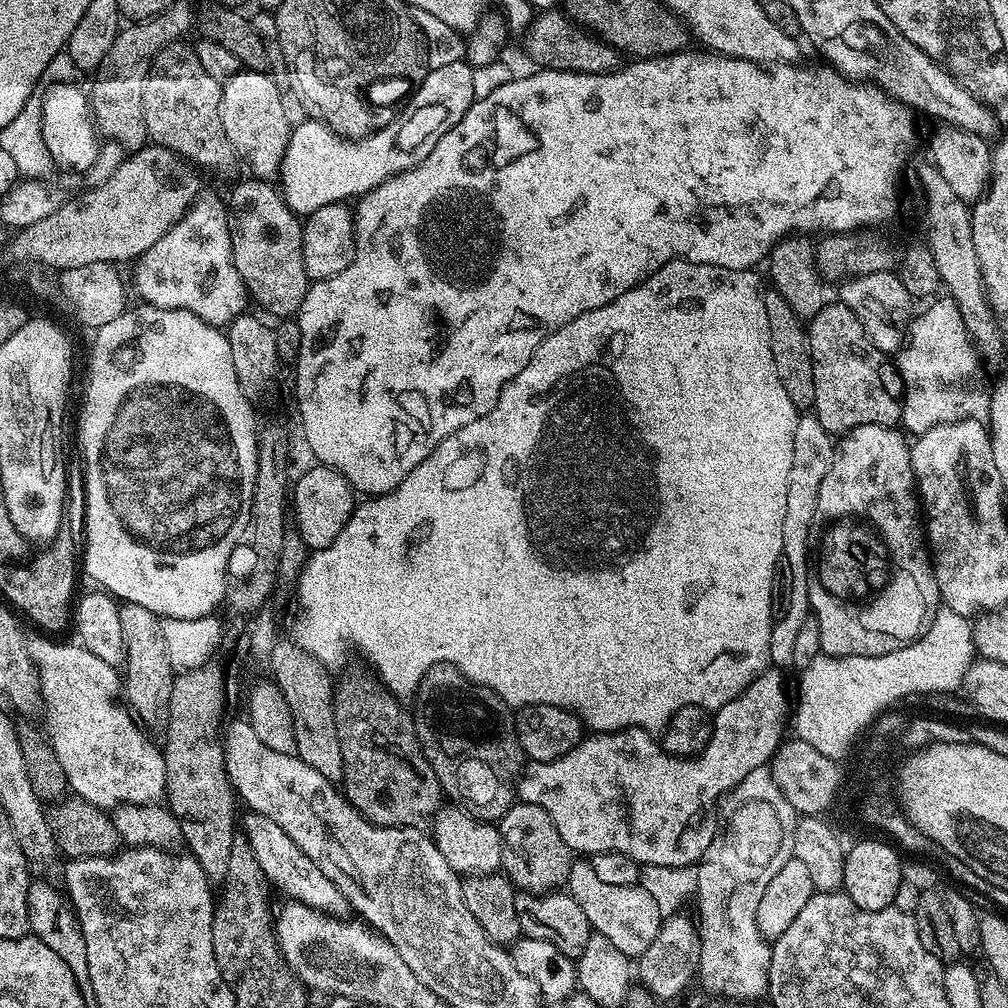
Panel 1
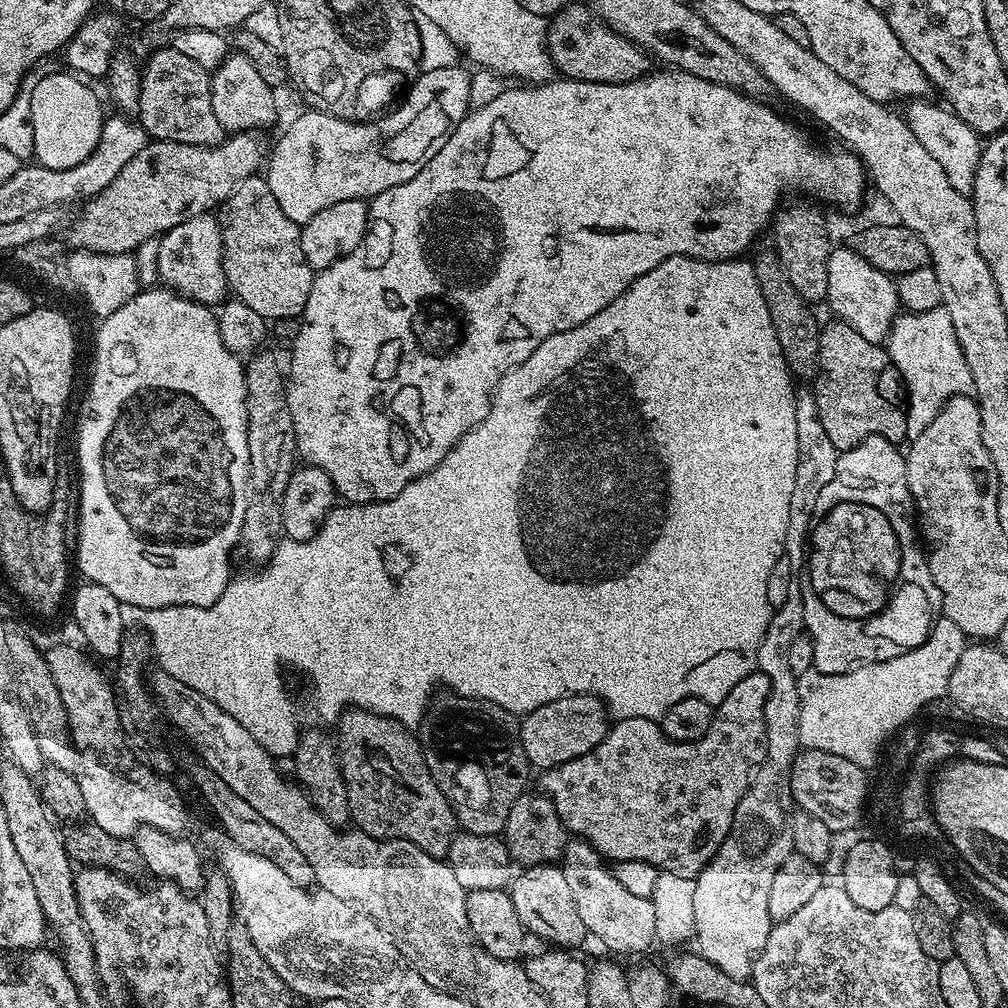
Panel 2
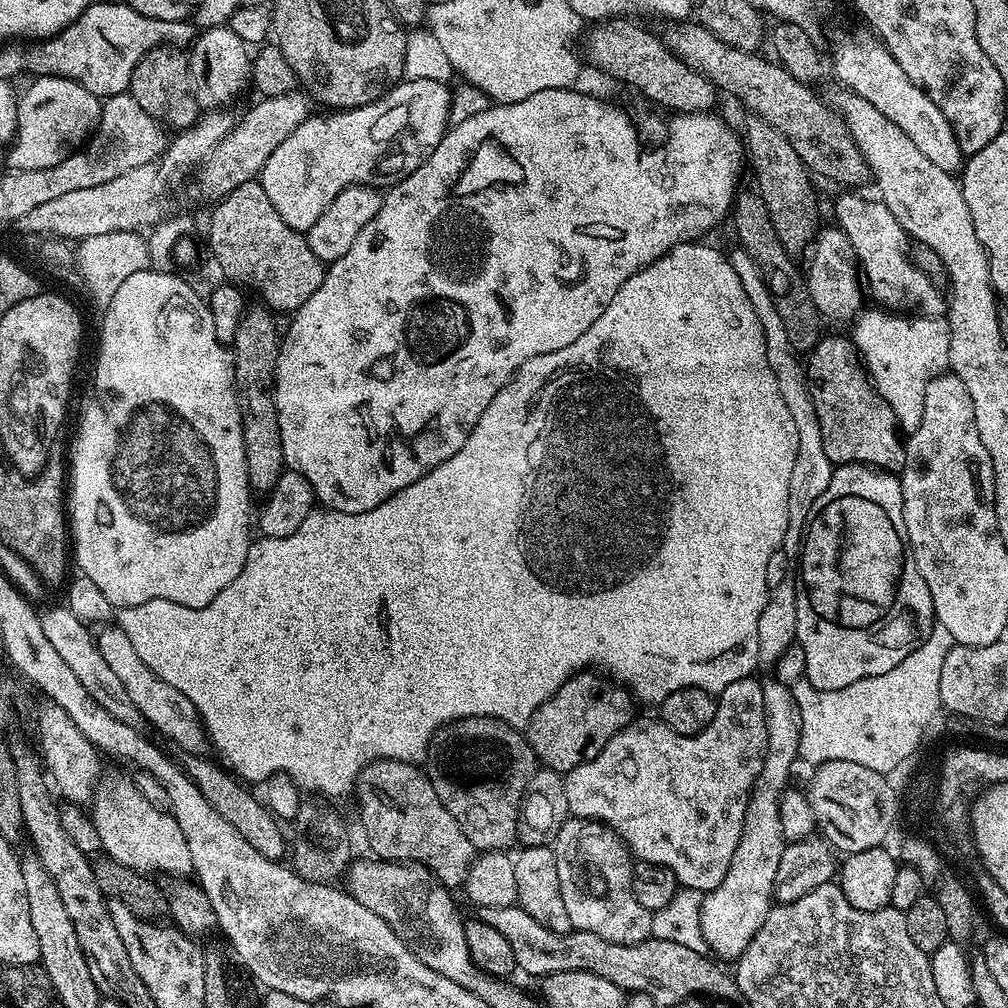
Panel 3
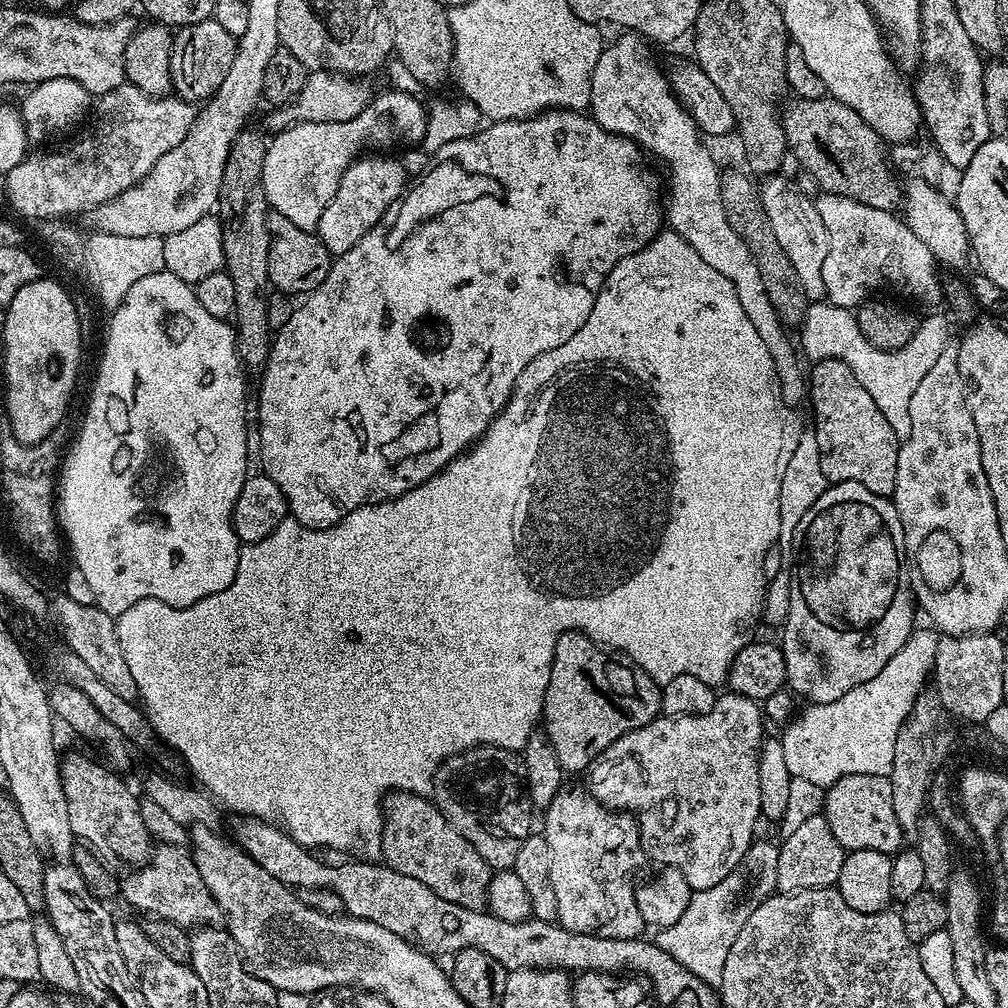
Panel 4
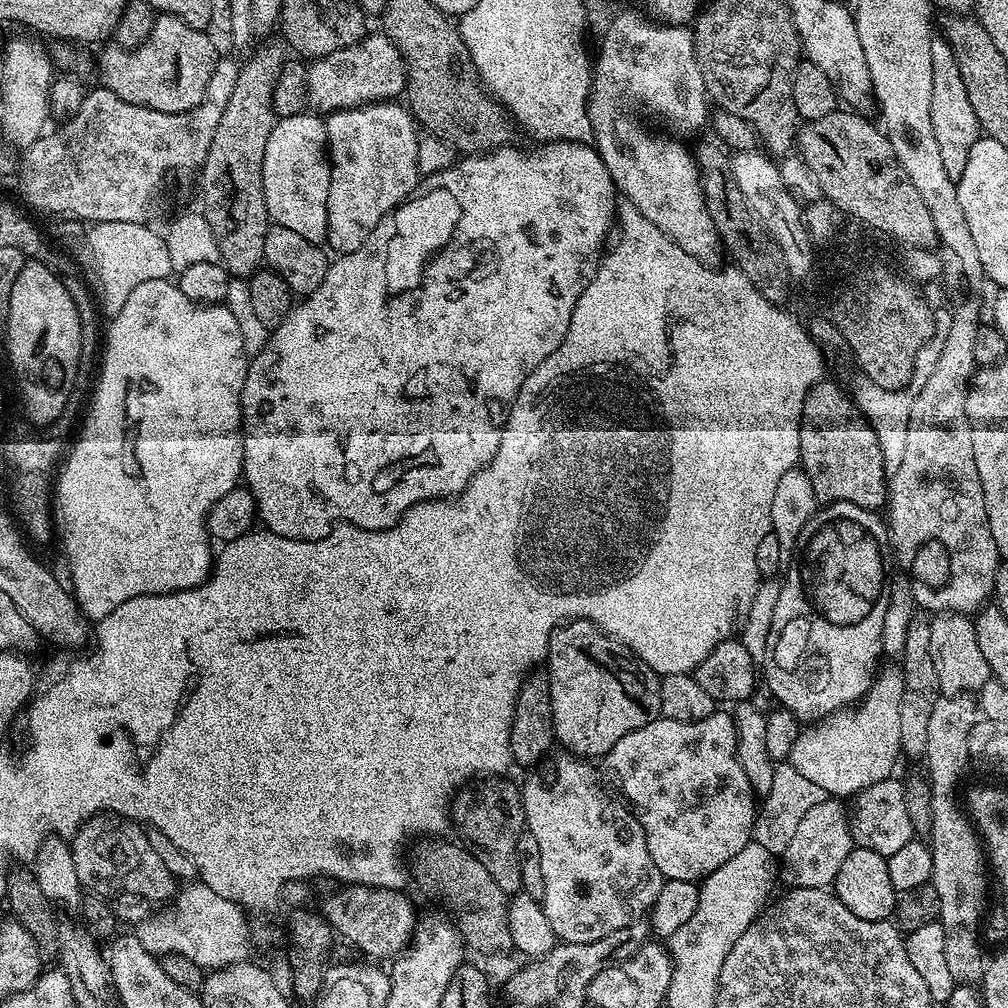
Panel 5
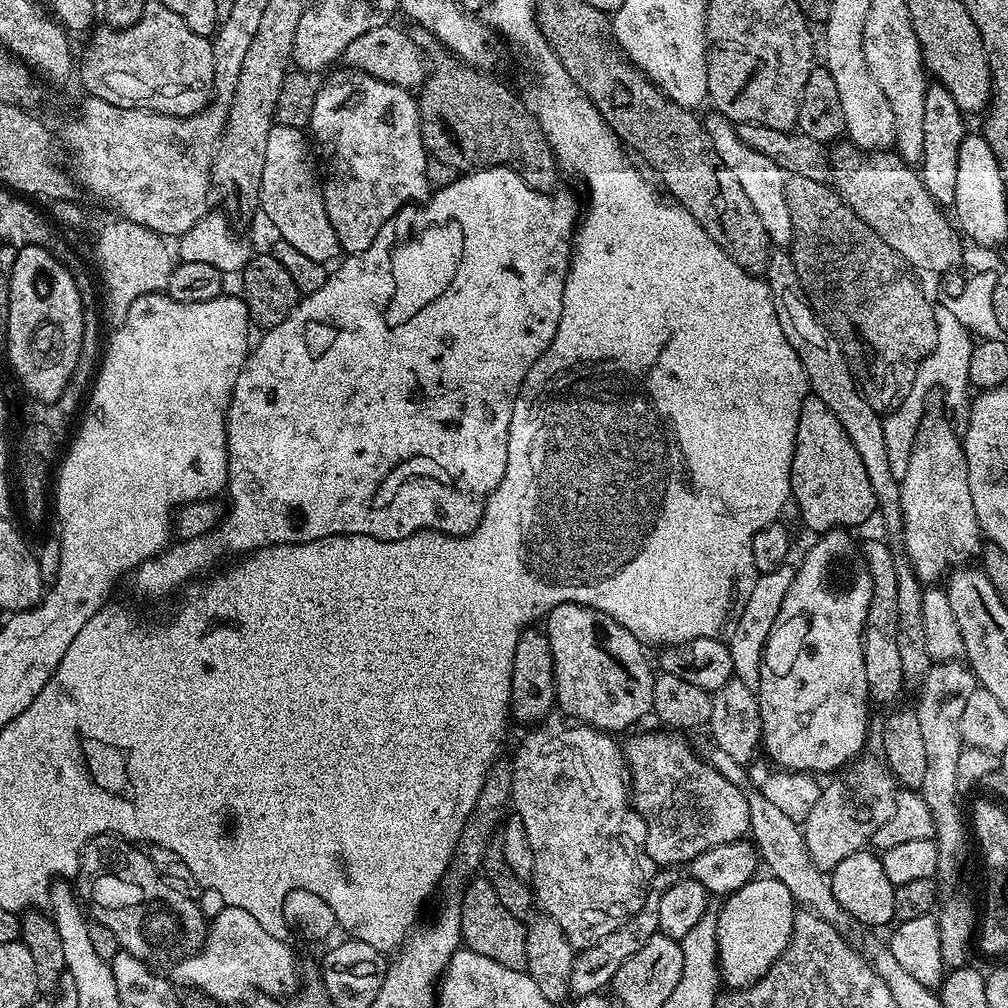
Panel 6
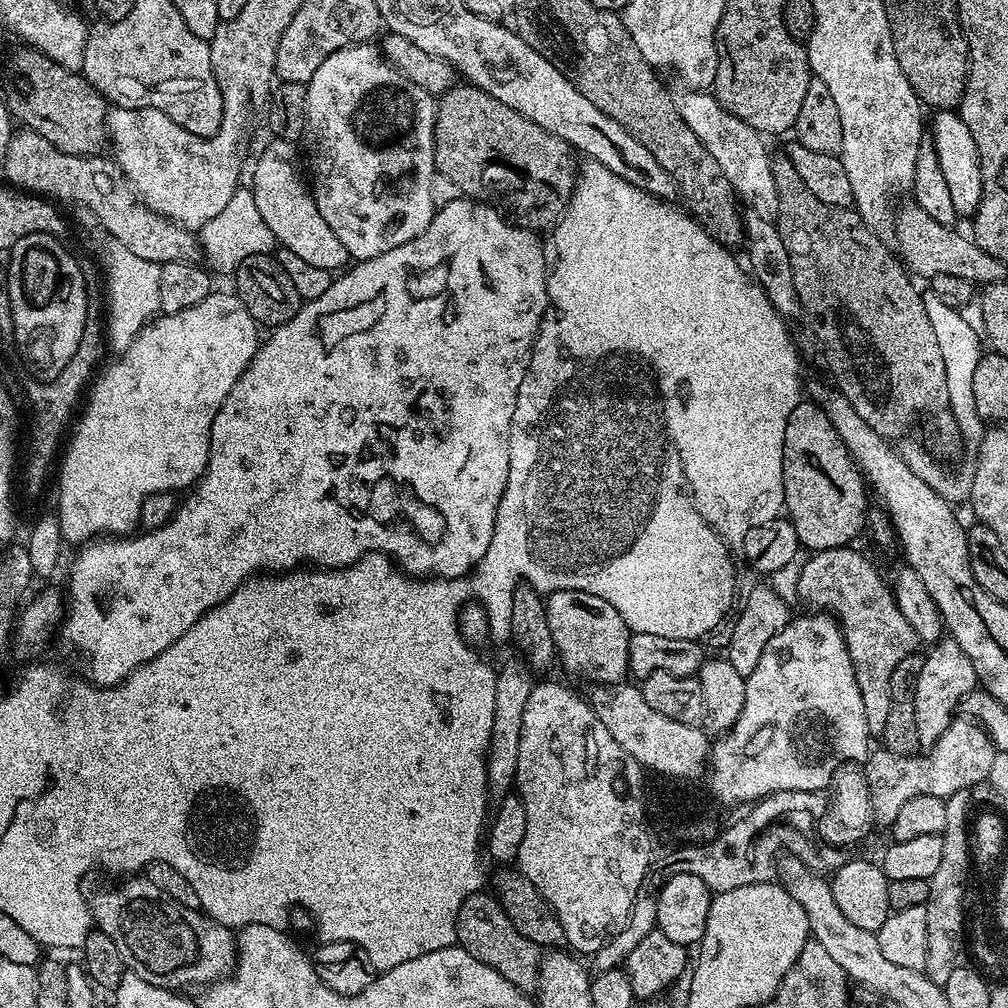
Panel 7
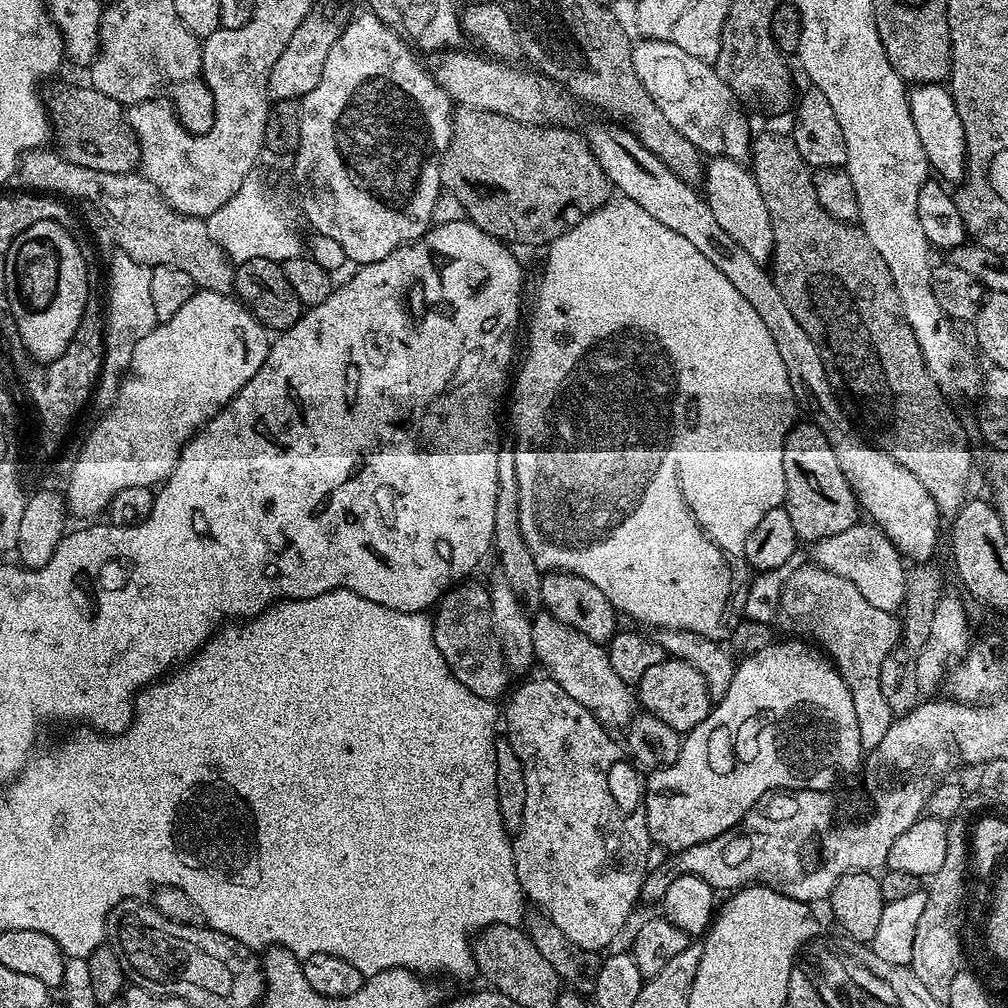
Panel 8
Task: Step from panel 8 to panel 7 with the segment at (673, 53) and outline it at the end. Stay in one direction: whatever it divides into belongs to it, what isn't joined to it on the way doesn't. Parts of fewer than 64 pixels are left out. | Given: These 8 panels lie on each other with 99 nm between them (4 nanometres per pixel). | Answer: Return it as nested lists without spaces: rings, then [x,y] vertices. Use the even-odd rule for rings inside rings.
[[[684,90],[681,96],[675,97],[675,101],[678,114],[682,114],[682,122],[686,122],[686,126],[690,126],[694,134],[698,134],[698,142],[702,142],[702,146],[710,150],[714,162],[722,166],[722,174],[726,174],[726,178],[732,183],[737,197],[744,199],[745,196],[760,210],[775,209],[778,190],[774,186],[772,156],[764,145],[765,137],[742,122],[742,118],[730,114],[730,110],[723,108],[711,91]]]

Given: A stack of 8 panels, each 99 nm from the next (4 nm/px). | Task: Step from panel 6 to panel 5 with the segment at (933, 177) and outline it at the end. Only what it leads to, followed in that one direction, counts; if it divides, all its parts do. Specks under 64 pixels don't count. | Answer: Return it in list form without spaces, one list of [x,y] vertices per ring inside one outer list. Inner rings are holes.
[[[943,38],[933,39],[932,42],[932,77],[934,90],[930,102],[930,122],[934,126],[934,138],[938,141],[942,167],[952,180],[958,181],[962,178],[962,170],[966,170],[970,146],[974,146],[974,142],[980,139],[982,133],[978,114],[974,114],[974,106],[970,106],[966,82],[962,82],[962,74],[958,70],[952,47]]]

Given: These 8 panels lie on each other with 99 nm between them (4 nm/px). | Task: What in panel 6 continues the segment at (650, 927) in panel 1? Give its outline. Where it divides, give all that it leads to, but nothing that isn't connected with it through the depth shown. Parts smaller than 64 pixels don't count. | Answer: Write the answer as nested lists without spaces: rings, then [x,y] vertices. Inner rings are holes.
[[[560,714],[549,715],[547,720],[541,720],[524,736],[524,741],[520,744],[520,749],[516,752],[516,757],[510,760],[512,770],[512,802],[511,807],[515,815],[520,817],[521,822],[526,826],[526,838],[530,838],[530,850],[534,854],[534,870],[530,887],[535,899],[540,904],[543,911],[553,920],[562,926],[566,938],[572,944],[573,949],[583,950],[589,948],[591,944],[597,944],[606,934],[614,934],[618,926],[622,926],[638,910],[642,910],[644,899],[649,888],[652,887],[652,877],[654,875],[654,865],[650,854],[646,850],[646,838],[648,837],[648,827],[646,822],[638,813],[636,805],[632,803],[630,795],[630,777],[628,774],[628,761],[624,759],[623,747],[615,744],[613,737],[607,732],[600,732],[597,728],[592,728],[588,724],[582,724],[574,720],[565,718]]]

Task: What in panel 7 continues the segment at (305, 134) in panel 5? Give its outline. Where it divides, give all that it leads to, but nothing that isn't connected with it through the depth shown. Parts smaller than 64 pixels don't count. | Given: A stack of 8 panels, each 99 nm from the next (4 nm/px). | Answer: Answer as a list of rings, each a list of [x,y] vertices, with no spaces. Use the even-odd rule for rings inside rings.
[[[270,140],[254,168],[250,191],[259,216],[270,228],[273,241],[279,247],[294,250],[294,254],[300,255],[305,262],[311,262],[321,270],[335,273],[343,269],[350,260],[348,251],[346,246],[342,246],[342,242],[338,242],[338,234],[330,230],[326,218],[318,214],[318,206],[312,197],[309,181],[302,171],[301,161],[300,164],[296,161],[297,145],[290,140]]]

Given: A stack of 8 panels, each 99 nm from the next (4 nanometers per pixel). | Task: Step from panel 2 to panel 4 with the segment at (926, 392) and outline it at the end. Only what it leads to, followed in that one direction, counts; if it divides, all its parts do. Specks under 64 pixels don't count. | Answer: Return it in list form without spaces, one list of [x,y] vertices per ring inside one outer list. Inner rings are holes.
[[[812,302],[809,303],[808,309],[810,310],[810,314],[805,314],[804,316],[810,316],[810,318],[812,318],[812,320],[810,320],[810,324],[812,324],[812,336],[816,336],[816,338],[824,338],[824,334],[832,334],[832,338],[846,338],[846,348],[808,348],[803,352],[803,355],[812,362],[817,360],[844,360],[846,366],[850,366],[854,378],[858,378],[858,382],[862,382],[862,390],[866,390],[866,394],[870,394],[870,398],[874,398],[874,406],[878,406],[878,410],[882,410],[882,418],[886,418],[886,422],[890,422],[890,430],[894,430],[894,434],[901,438],[908,436],[910,434],[910,398],[914,398],[914,390],[918,390],[918,382],[922,382],[922,377],[930,371],[930,366],[934,366],[934,362],[938,362],[938,354],[942,354],[949,347],[947,318],[944,316],[928,316],[925,320],[921,319],[916,325],[916,333],[912,335],[910,342],[906,342],[904,348],[885,350],[883,348],[874,347],[873,344],[865,338],[856,322],[853,309],[836,308],[835,305],[829,302]]]

